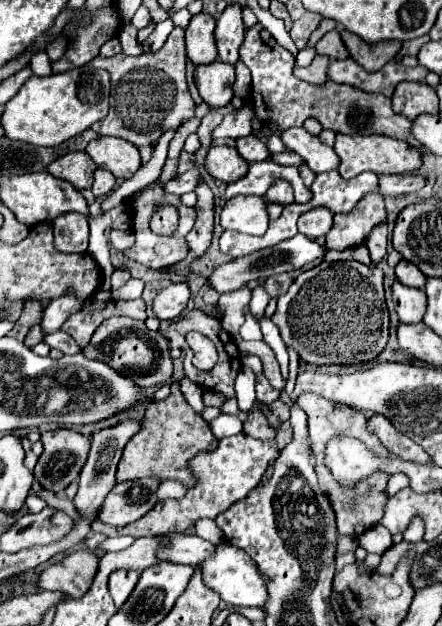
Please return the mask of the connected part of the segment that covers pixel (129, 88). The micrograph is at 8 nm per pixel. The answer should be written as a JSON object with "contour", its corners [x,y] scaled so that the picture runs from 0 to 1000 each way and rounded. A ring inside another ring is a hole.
{"contour":[[[394,42],[380,64],[357,83],[321,83],[312,89],[285,89],[281,83],[235,93],[217,89],[204,105],[249,115],[253,157],[249,179],[235,192],[222,192],[208,208],[226,217],[267,217],[303,233],[353,233],[357,220],[385,208],[407,204],[439,185],[439,163],[421,134],[421,83],[416,83],[416,45]]]}

